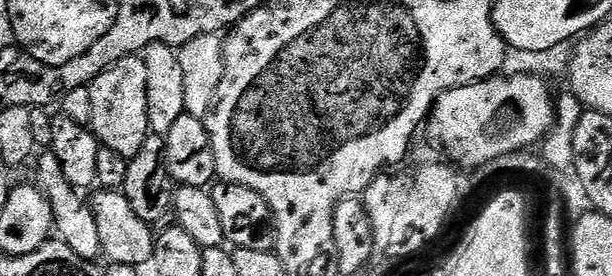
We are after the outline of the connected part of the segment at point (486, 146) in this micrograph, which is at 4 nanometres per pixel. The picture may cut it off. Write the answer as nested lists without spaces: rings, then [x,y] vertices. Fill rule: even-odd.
[[[537,75],[496,76],[447,90],[431,107],[431,134],[456,167],[476,168],[507,153],[538,147],[555,124],[555,102],[547,84],[546,77]]]

